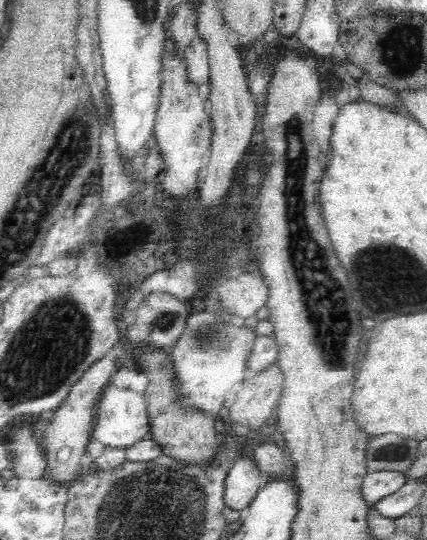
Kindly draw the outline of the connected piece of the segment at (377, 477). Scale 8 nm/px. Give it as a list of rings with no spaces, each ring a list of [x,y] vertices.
[[[375,471],[367,473],[363,481],[362,494],[367,504],[371,505],[388,495],[397,493],[410,481],[407,473],[400,471]]]

